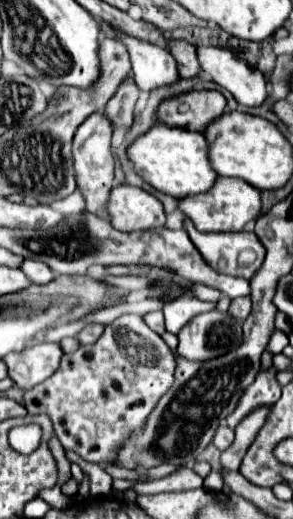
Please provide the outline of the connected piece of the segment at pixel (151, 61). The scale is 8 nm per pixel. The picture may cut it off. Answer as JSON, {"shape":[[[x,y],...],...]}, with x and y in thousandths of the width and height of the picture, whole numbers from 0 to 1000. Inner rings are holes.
{"shape":[[[348,37],[334,40],[334,48],[348,64],[410,79],[437,94],[451,121],[451,148],[478,168],[478,175],[512,175],[608,156],[601,118],[587,114],[587,106],[573,106],[560,91],[532,91],[526,83],[457,75],[451,67],[423,67],[416,60],[396,60],[396,52],[382,52]]]}

